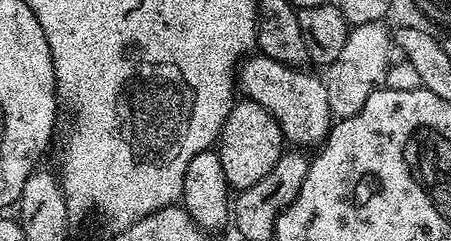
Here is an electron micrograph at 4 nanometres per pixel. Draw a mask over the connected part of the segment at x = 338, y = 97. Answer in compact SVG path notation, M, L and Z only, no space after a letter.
M368 22L366 25L352 27L338 59L325 70L323 80L329 114L336 119L356 116L365 105L370 93L384 82L392 57L392 33L383 22Z

